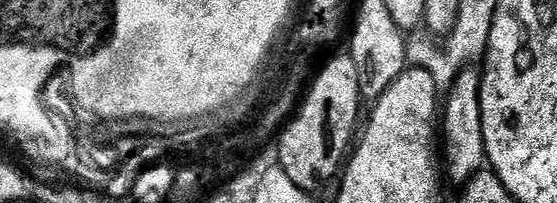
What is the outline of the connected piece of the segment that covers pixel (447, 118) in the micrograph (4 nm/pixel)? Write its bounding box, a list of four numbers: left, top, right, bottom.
[440,66,487,185]

